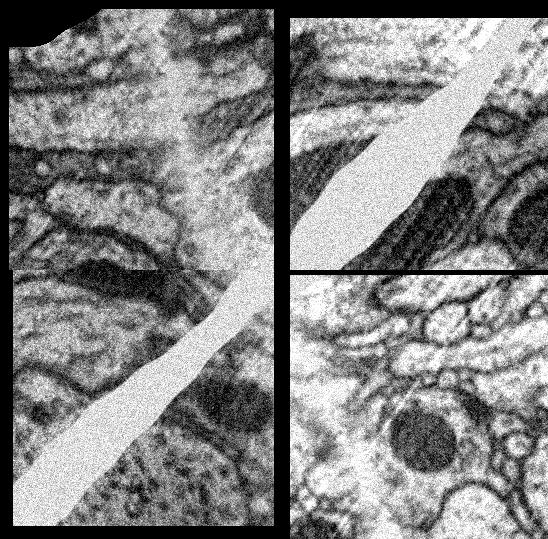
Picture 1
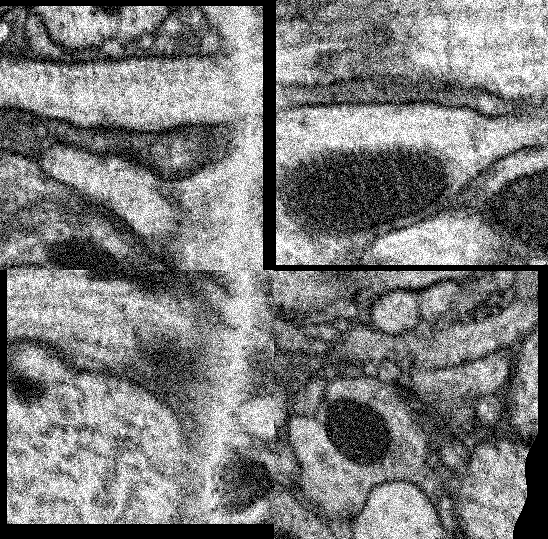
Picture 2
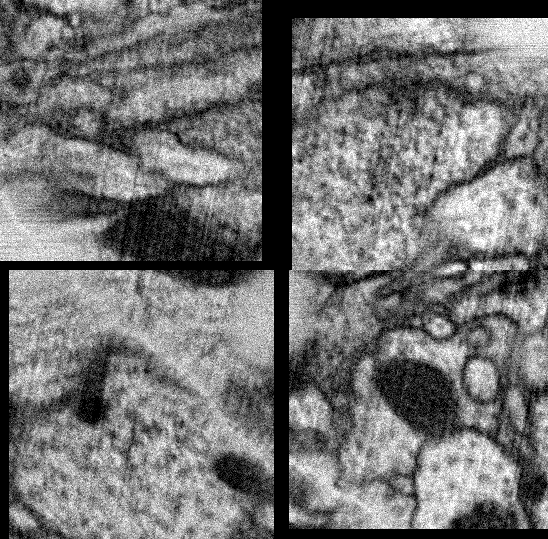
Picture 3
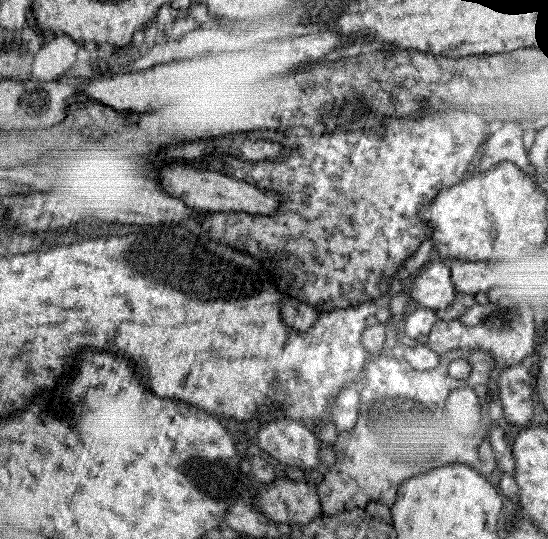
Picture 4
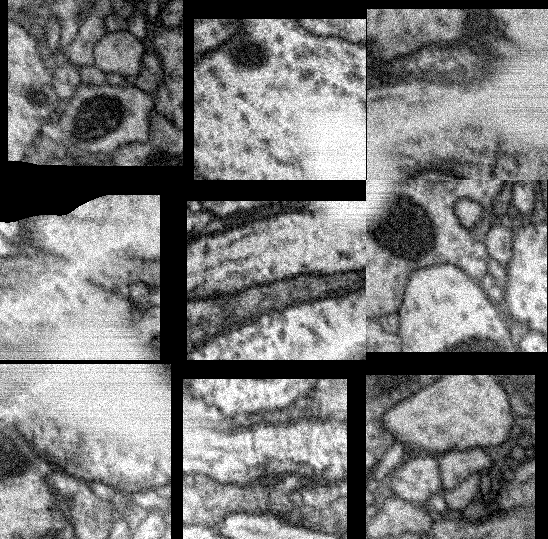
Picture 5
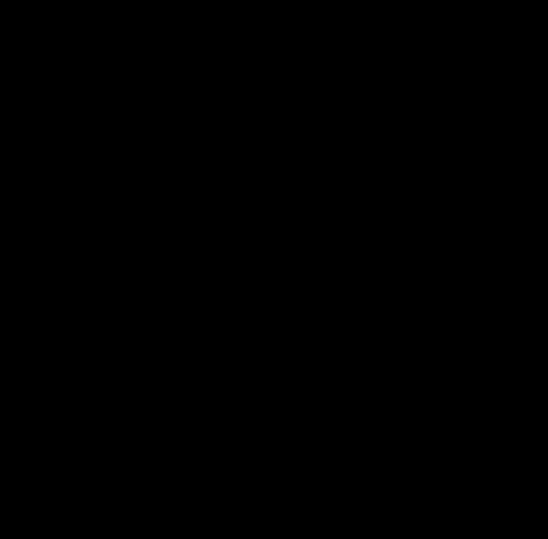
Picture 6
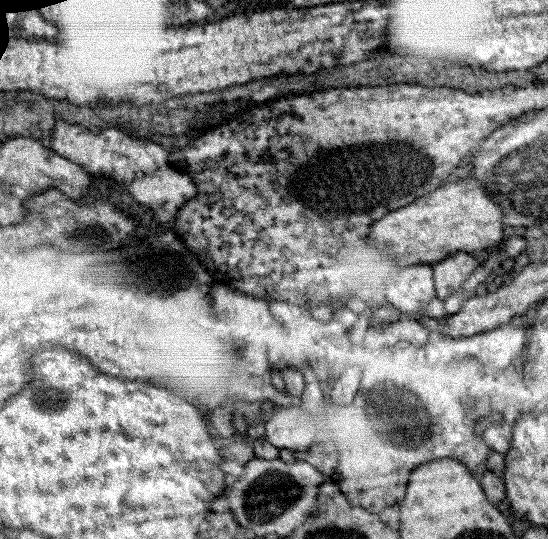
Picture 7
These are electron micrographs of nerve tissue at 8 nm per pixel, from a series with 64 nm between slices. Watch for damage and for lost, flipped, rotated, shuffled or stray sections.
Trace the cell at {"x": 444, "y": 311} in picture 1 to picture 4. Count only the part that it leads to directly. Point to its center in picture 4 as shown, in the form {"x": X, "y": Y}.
{"x": 432, "y": 289}

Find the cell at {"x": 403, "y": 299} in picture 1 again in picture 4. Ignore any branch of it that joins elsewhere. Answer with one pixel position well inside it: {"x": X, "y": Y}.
{"x": 496, "y": 216}

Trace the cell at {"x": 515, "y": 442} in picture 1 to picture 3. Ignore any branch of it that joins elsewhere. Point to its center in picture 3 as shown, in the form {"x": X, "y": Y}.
{"x": 515, "y": 408}

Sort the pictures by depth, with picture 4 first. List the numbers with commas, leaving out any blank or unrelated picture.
4, 3, 5, 7, 2, 1

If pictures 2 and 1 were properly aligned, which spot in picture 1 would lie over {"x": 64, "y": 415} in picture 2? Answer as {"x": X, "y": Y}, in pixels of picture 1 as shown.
{"x": 126, "y": 474}

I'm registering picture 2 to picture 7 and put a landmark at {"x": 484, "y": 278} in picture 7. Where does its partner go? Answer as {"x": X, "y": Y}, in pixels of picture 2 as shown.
{"x": 472, "y": 308}

